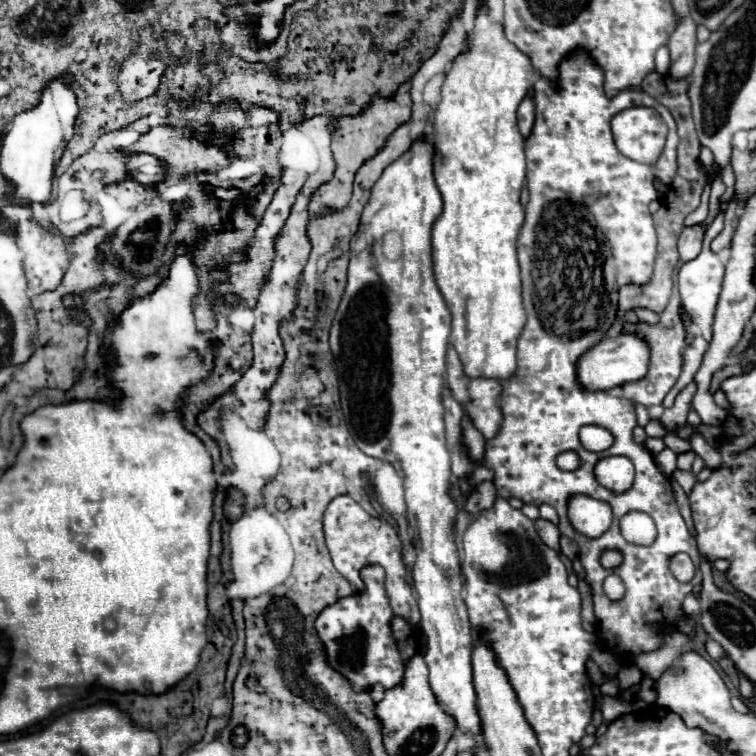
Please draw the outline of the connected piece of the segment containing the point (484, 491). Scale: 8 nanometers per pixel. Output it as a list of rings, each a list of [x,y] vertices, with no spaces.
[[[481,482],[475,486],[473,496],[469,496],[469,504],[465,504],[465,512],[477,514],[479,510],[491,510],[497,500],[497,488],[493,482]]]

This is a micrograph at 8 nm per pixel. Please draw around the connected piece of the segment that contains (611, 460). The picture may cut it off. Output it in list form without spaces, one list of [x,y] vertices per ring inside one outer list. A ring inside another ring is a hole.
[[[609,456],[609,458],[603,458],[595,466],[595,476],[607,490],[611,490],[615,494],[623,494],[633,486],[635,470],[633,470],[633,464],[629,458]]]

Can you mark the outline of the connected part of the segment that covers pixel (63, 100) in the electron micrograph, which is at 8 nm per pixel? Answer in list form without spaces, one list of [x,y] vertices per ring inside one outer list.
[[[63,72],[61,76],[47,80],[41,88],[39,104],[31,110],[17,114],[3,136],[1,146],[1,170],[5,178],[15,186],[15,202],[47,202],[51,194],[51,180],[55,176],[55,168],[73,138],[75,120],[79,114],[77,96],[73,90],[75,78],[73,74]]]

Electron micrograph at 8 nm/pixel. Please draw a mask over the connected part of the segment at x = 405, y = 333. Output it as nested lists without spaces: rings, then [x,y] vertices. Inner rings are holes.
[[[421,140],[417,144],[413,144],[413,148],[409,152],[405,152],[405,156],[401,156],[399,160],[395,160],[393,164],[389,164],[385,168],[385,172],[381,174],[381,178],[377,180],[377,184],[373,186],[371,198],[363,210],[361,216],[361,226],[357,230],[357,234],[351,240],[351,262],[349,262],[349,280],[347,280],[347,288],[345,294],[341,298],[339,310],[335,314],[333,326],[331,326],[331,352],[337,364],[337,374],[339,374],[339,392],[341,392],[341,406],[343,406],[343,416],[345,422],[349,426],[349,432],[355,440],[355,444],[373,458],[379,458],[387,464],[391,464],[397,474],[403,478],[405,484],[405,502],[407,502],[407,522],[409,522],[409,530],[413,536],[413,546],[417,552],[417,562],[413,566],[413,590],[417,594],[417,602],[419,602],[419,610],[421,610],[421,630],[427,636],[427,650],[423,654],[427,666],[429,666],[429,682],[431,688],[437,696],[437,702],[455,716],[459,730],[471,730],[481,746],[481,722],[477,716],[477,702],[475,702],[475,692],[473,692],[473,674],[471,674],[471,644],[473,644],[473,636],[471,636],[471,622],[469,622],[469,614],[467,614],[467,606],[463,602],[463,578],[461,578],[461,564],[459,564],[459,548],[457,548],[457,540],[455,540],[455,520],[457,520],[457,504],[453,504],[453,500],[449,500],[449,480],[451,480],[451,468],[449,468],[449,450],[447,450],[447,442],[445,442],[445,426],[443,426],[443,404],[441,404],[441,388],[445,382],[445,358],[447,358],[447,350],[449,350],[449,336],[451,336],[451,312],[443,300],[443,294],[437,288],[435,276],[433,276],[433,260],[431,260],[431,226],[437,220],[437,216],[443,210],[443,202],[441,202],[441,194],[435,186],[433,180],[433,148]]]

